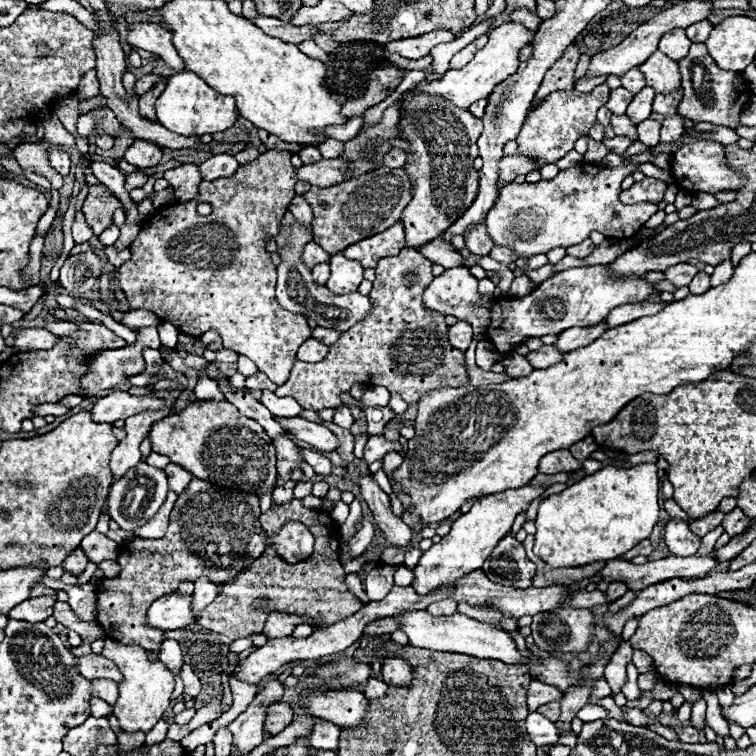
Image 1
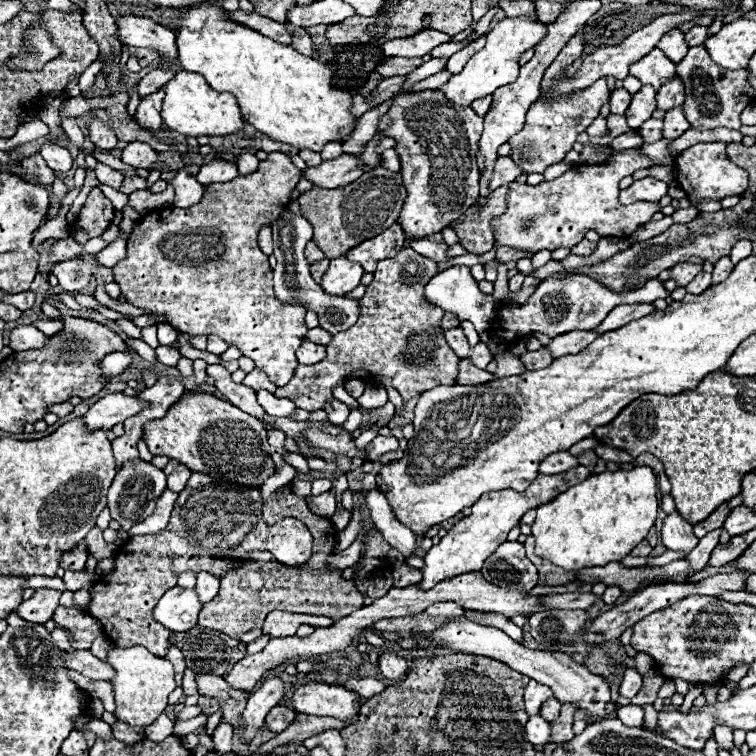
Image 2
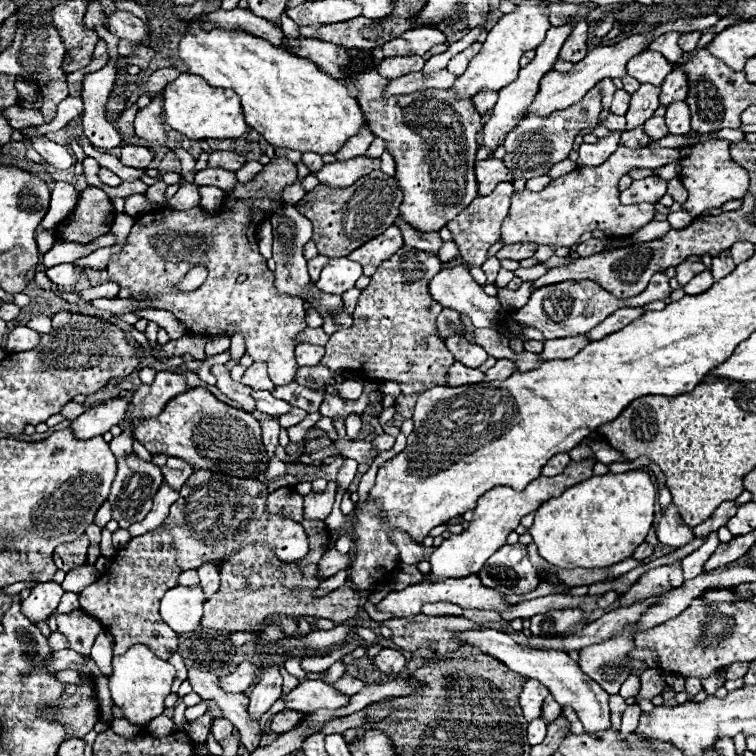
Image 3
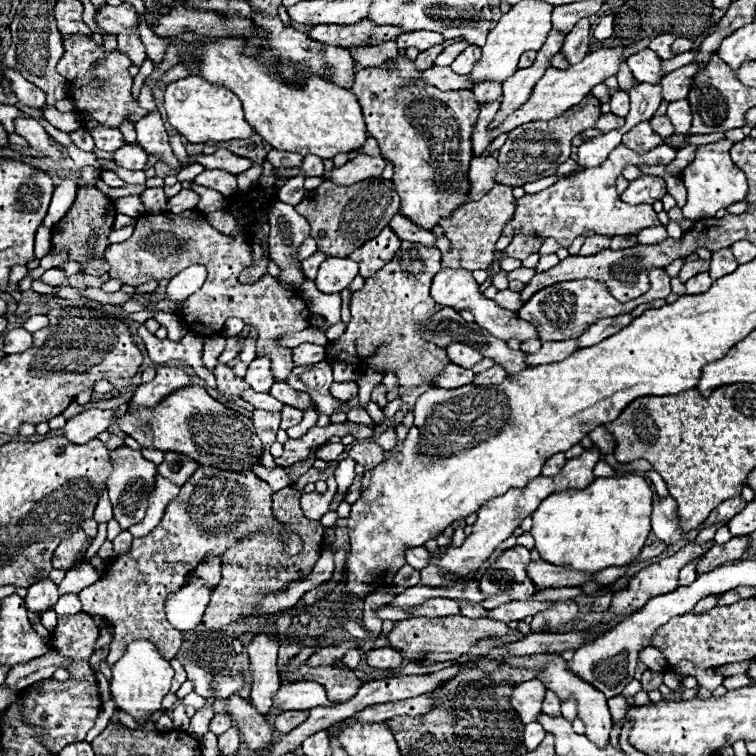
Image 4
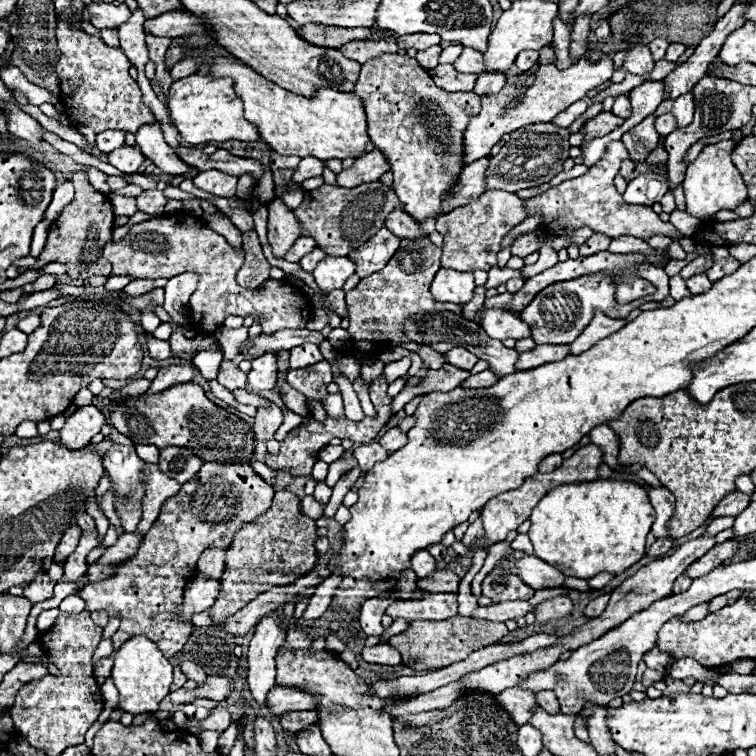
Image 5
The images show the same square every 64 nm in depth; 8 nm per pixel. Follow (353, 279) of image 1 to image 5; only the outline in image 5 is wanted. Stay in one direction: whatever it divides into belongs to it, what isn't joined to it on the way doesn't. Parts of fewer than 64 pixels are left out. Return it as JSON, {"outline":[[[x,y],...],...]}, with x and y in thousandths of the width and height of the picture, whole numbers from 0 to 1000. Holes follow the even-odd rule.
{"outline":[[[431,339],[421,352],[413,357],[413,365],[418,376],[426,384],[447,384],[458,373],[460,365],[466,365],[471,357],[468,347],[450,339]]]}

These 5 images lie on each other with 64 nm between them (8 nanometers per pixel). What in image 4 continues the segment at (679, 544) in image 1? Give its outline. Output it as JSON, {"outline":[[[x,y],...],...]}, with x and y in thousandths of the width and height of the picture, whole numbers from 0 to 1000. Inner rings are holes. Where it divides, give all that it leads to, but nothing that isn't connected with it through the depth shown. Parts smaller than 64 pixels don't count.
{"outline":[[[886,653],[881,659],[865,656],[862,704],[870,709],[870,714],[878,714],[884,720],[892,720],[905,712],[905,704],[897,701],[897,669]]]}

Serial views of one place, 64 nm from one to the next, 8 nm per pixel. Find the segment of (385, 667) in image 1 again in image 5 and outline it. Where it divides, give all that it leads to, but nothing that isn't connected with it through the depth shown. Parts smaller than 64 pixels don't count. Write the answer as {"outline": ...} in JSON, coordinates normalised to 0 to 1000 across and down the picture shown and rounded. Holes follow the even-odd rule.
{"outline":[[[497,852],[492,857],[479,857],[479,870],[484,876],[492,878],[511,878],[511,881],[526,881],[529,873],[529,862],[513,852]]]}

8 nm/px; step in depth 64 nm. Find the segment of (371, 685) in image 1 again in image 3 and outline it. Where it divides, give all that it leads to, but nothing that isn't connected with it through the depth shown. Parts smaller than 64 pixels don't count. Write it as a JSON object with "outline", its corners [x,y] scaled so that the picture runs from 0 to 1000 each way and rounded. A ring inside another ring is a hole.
{"outline":[[[455,892],[450,899],[444,899],[444,902],[439,905],[439,910],[447,913],[450,918],[455,918],[455,921],[468,921],[468,918],[474,918],[481,907],[484,907],[484,905],[481,905],[479,899],[474,899],[474,897],[463,894],[463,892]]]}

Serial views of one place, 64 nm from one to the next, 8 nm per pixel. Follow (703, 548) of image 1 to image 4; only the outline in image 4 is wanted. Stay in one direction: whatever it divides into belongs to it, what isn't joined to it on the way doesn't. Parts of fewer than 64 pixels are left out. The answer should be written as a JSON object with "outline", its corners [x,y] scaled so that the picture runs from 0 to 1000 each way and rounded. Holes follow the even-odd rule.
{"outline":[[[921,738],[921,741],[915,741],[913,746],[907,746],[907,751],[899,757],[899,762],[897,762],[897,775],[910,775],[910,770],[918,770],[918,765],[921,765],[921,743],[923,743],[926,738]]]}

